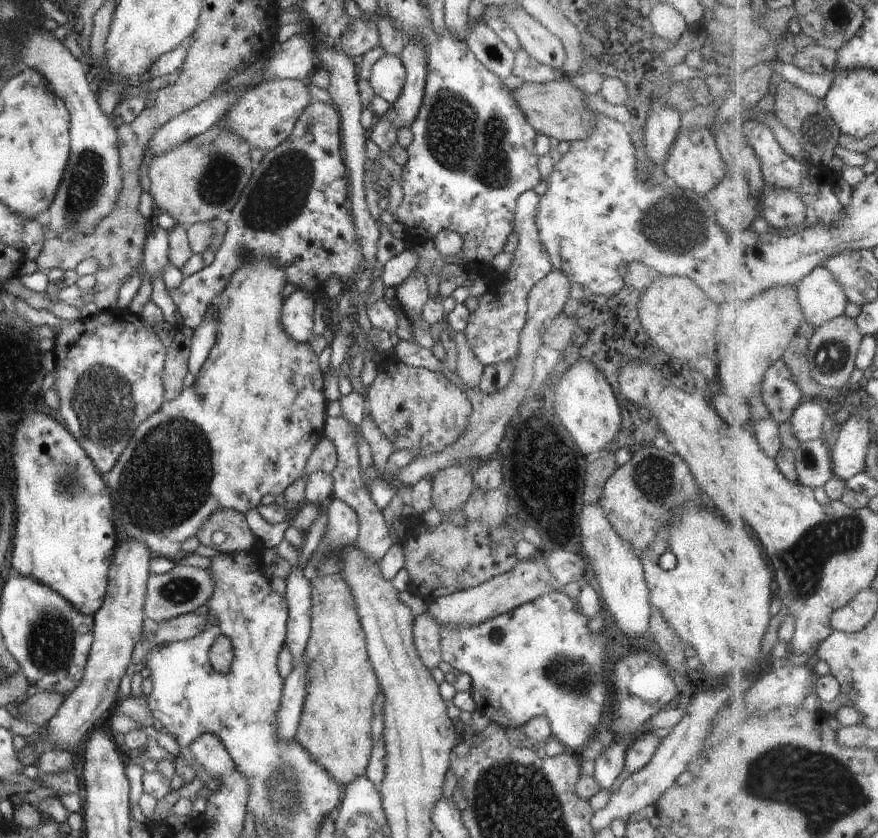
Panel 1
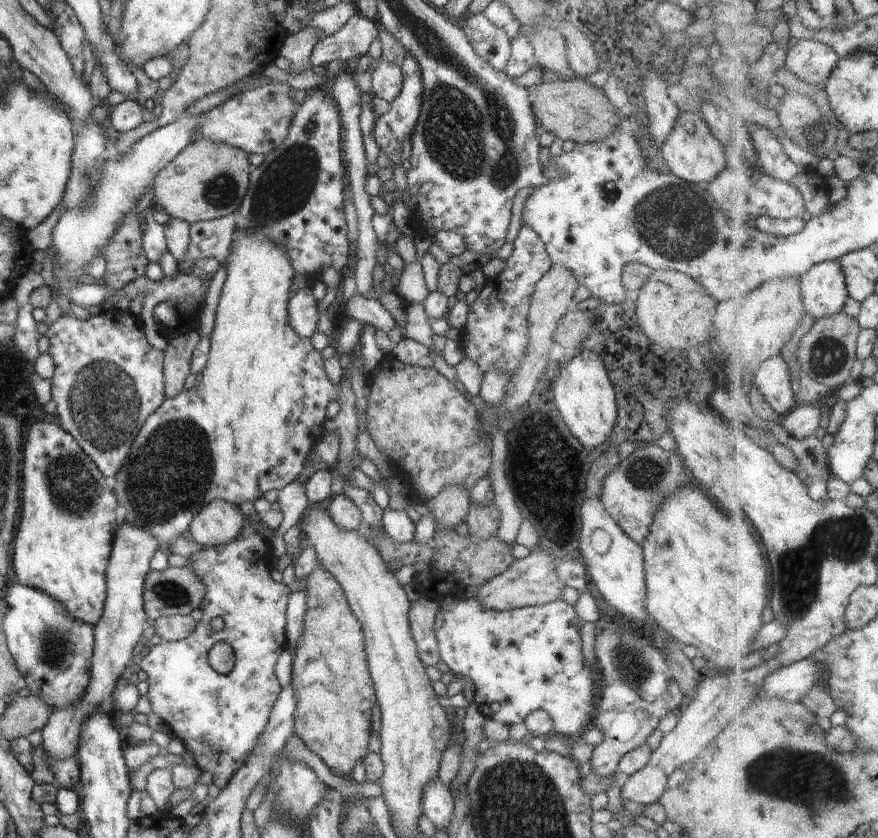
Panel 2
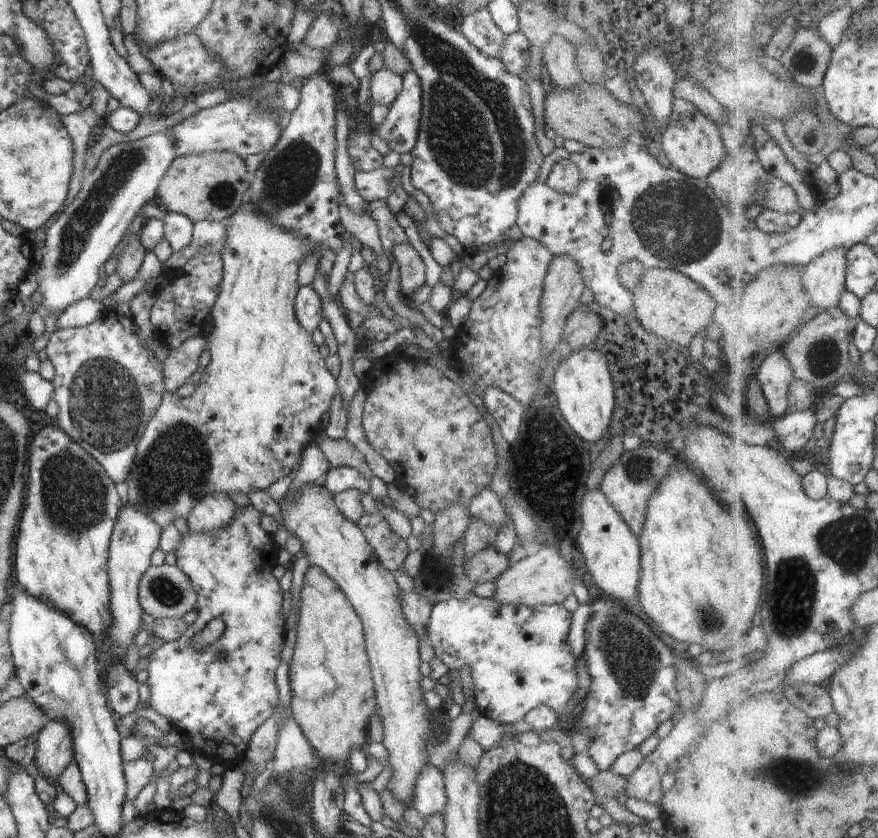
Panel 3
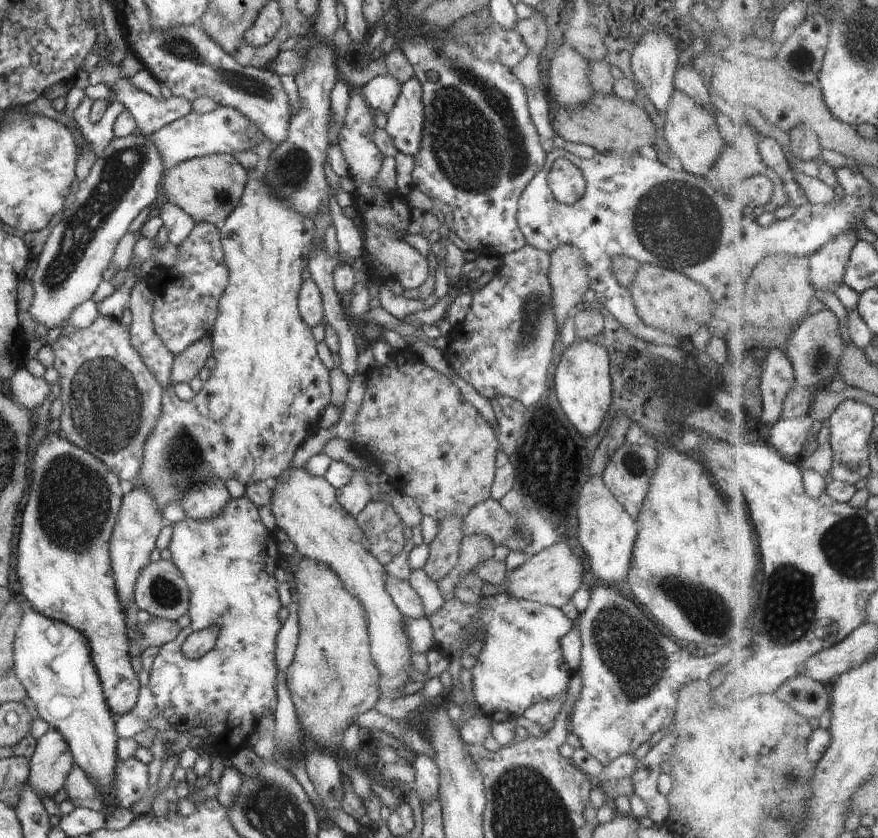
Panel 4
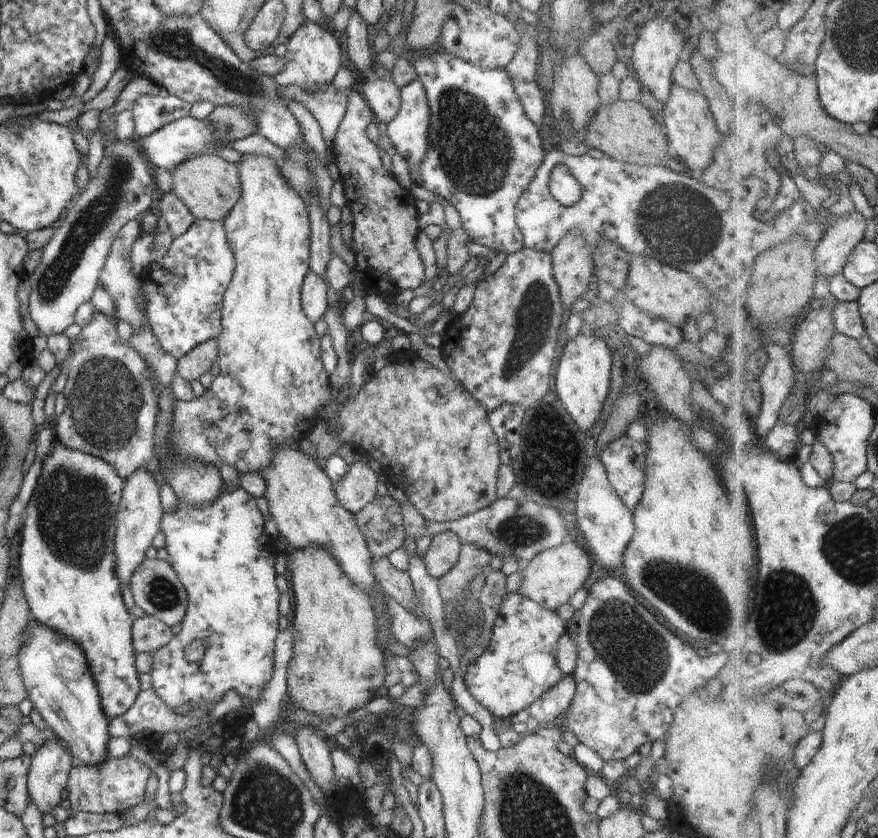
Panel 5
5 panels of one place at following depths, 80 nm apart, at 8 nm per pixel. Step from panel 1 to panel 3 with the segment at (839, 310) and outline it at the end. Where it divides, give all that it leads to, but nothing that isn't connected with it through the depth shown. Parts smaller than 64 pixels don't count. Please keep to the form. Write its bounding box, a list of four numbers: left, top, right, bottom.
[805,247,851,312]

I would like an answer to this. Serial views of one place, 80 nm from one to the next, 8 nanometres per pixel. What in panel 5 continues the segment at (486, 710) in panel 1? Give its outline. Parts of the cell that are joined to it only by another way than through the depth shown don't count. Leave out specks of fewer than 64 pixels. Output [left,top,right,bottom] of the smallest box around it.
[463,593,566,719]

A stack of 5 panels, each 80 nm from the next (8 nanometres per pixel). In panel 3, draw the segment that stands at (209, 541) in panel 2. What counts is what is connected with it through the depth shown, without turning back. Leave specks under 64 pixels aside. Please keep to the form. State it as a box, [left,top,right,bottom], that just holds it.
[187,492,235,532]

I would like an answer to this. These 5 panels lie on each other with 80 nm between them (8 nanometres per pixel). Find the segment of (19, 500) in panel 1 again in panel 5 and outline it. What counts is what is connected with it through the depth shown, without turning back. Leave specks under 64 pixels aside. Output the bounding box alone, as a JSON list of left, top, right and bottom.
[17,440,140,720]

